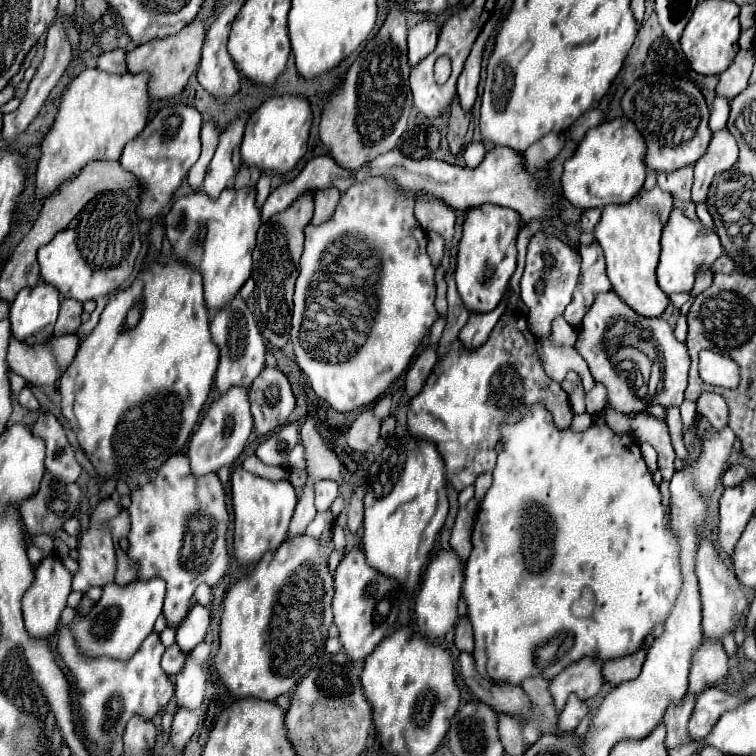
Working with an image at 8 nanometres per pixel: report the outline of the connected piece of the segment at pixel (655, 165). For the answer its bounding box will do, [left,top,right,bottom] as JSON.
[622,74,712,172]

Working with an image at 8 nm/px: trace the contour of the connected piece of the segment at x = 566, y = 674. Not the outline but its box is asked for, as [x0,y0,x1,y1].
[550,658,604,712]

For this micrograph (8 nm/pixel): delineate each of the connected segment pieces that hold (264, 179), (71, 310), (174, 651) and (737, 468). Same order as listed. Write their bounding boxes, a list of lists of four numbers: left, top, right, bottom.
[[256,176,270,208],[54,300,82,334],[162,644,186,676],[722,464,748,488]]

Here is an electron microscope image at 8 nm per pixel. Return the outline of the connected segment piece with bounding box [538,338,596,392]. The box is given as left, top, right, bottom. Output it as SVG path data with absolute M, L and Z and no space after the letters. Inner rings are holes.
M546 338L546 340L538 340L538 354L540 354L540 360L544 364L546 374L553 380L561 383L567 371L574 370L582 378L582 386L586 392L594 388L596 382L588 372L587 363L576 350L550 346L550 340Z

